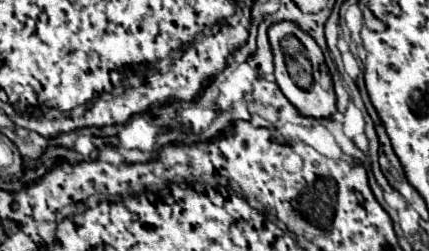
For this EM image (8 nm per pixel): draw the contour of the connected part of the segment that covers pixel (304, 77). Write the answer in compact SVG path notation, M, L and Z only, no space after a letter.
M281 21L269 29L269 43L275 55L275 77L283 95L289 103L303 115L313 119L333 119L337 113L337 97L333 91L333 81L325 65L319 45L303 33L297 25Z

